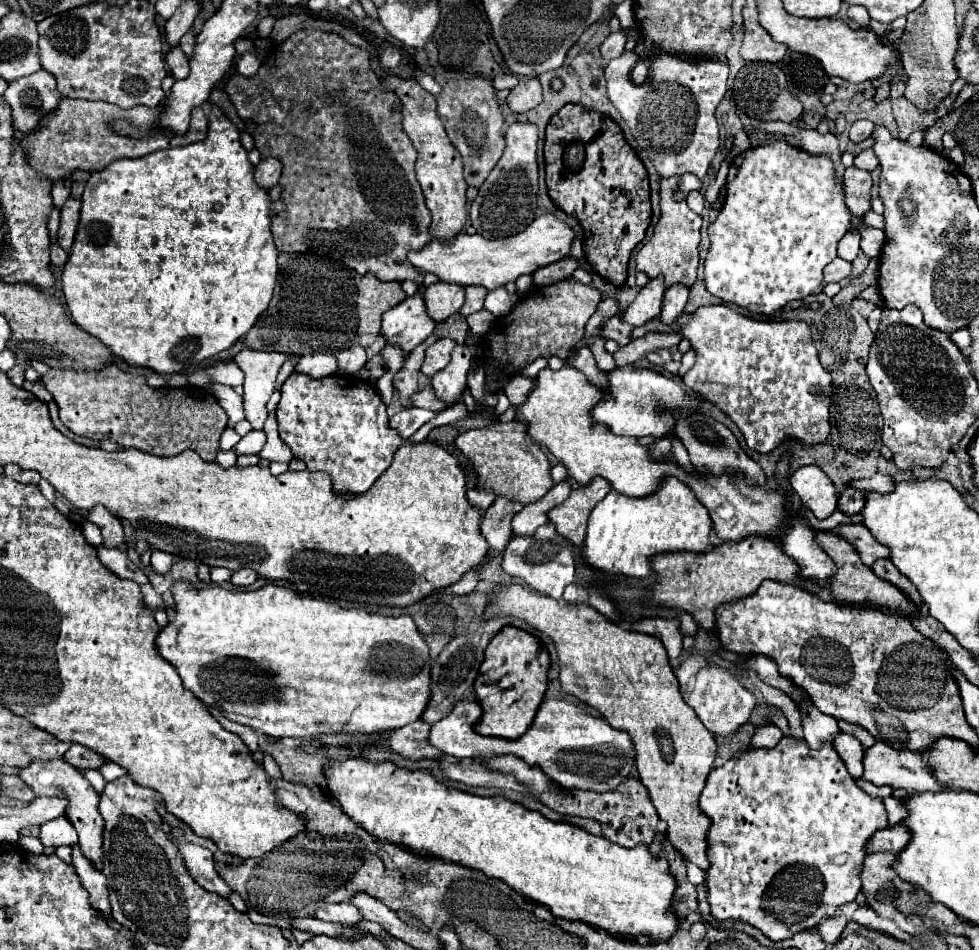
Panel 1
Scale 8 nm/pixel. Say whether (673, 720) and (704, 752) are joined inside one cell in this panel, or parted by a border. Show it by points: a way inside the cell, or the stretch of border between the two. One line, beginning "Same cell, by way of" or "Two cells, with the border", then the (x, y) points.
Same cell, by way of (686, 738)

